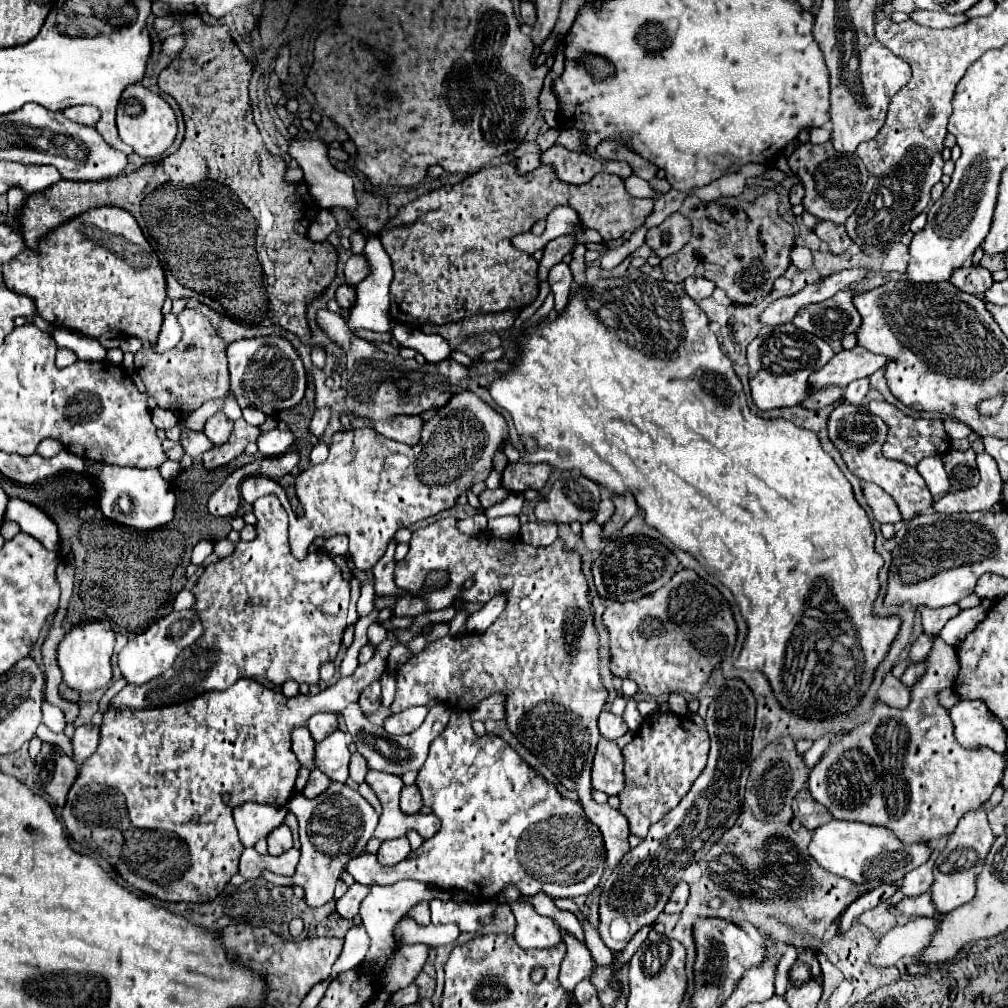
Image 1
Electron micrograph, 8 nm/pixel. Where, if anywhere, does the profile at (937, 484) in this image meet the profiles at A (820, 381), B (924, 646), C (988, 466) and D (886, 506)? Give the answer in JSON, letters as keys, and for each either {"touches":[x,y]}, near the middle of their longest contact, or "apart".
{"A":"apart","B":"apart","C":{"touches":[943,494]},"D":"apart"}

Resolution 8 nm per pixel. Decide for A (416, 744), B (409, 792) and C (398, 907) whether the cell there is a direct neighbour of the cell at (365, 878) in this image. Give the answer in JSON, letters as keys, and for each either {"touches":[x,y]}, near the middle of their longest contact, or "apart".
{"A":{"touches":[433,740]},"B":{"touches":[419,794]},"C":{"touches":[412,880]}}

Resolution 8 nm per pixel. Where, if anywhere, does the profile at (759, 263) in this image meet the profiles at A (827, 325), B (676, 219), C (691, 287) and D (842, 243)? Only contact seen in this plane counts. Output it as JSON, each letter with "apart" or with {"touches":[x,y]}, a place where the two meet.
{"A":"apart","B":{"touches":[690,237]},"C":{"touches":[700,276]},"D":"apart"}

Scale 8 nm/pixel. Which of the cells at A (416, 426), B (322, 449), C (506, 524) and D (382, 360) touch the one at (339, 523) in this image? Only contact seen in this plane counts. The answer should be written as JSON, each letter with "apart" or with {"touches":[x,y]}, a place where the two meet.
{"A":{"touches":[397,440]},"B":{"touches":[325,458]},"C":"apart","D":{"touches":[448,401]}}

